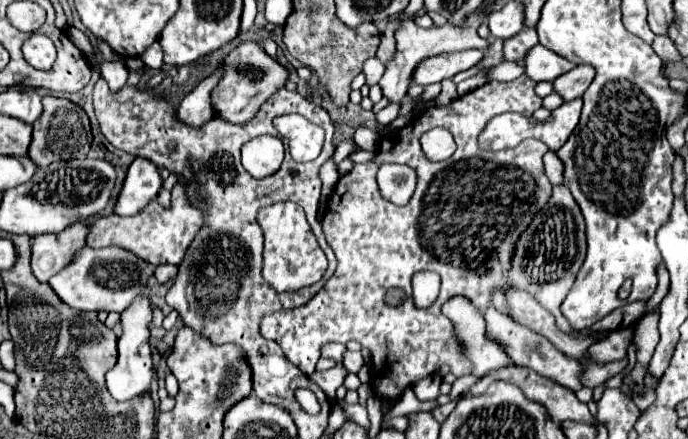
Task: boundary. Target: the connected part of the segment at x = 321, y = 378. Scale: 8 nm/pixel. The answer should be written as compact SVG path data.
M338 363L338 367L336 369L330 369L330 371L316 371L316 373L312 373L310 377L312 377L312 381L314 383L318 383L320 385L320 389L328 395L328 399L330 401L334 401L336 399L336 389L342 385L342 381L344 381L344 375L346 375L346 369Z

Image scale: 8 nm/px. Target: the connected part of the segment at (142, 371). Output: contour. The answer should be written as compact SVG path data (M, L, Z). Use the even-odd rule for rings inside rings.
M140 297L136 299L128 311L122 313L122 337L118 341L118 363L114 365L114 369L110 369L106 373L106 385L110 395L116 401L128 401L140 395L150 395L152 393L152 377L154 377L154 369L152 369L152 349L148 343L150 331L148 331L148 323L152 321L152 309L150 309L150 299L148 297Z

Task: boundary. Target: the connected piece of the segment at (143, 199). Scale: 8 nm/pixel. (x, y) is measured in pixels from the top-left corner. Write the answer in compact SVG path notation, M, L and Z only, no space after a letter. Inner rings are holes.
M136 157L124 177L122 191L114 205L114 213L118 215L136 215L150 199L154 199L160 191L162 177L158 169L148 159Z

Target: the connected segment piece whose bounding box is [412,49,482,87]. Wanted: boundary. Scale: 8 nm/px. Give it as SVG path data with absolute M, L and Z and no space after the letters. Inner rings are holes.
M476 49L428 57L424 59L424 63L418 63L416 71L412 73L412 83L424 85L424 87L430 83L440 83L448 77L454 77L460 71L466 71L478 65L480 59L482 59L482 51L476 51Z

